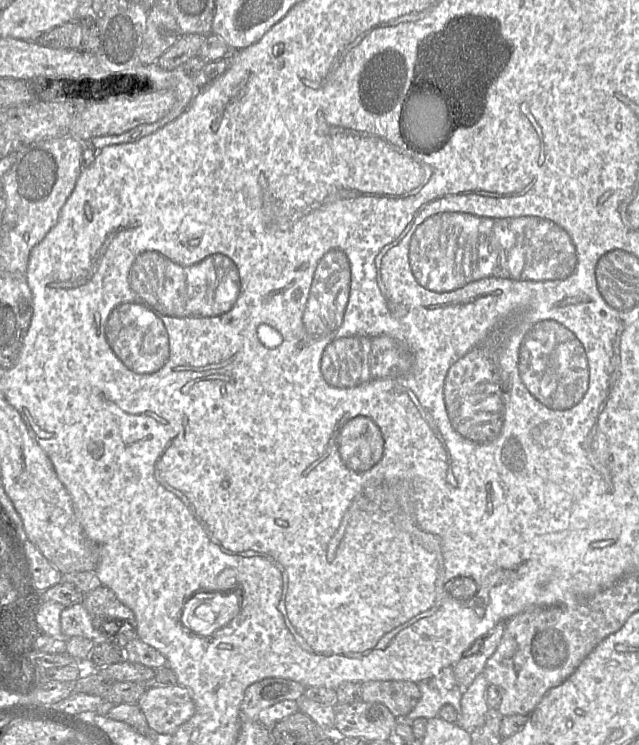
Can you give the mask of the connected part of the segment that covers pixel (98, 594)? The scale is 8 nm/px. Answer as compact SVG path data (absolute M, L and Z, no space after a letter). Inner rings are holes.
M101 585L85 594L83 606L92 615L92 618L107 617L127 620L134 623L135 626L135 615L132 609L106 586Z

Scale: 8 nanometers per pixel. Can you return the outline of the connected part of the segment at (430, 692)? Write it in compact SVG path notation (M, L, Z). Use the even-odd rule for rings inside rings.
M421 681L417 684L420 688L421 698L415 708L404 718L405 720L411 722L416 718L431 719L437 717L440 708L444 705L453 705L460 714L463 694L461 687L437 688L432 681Z

